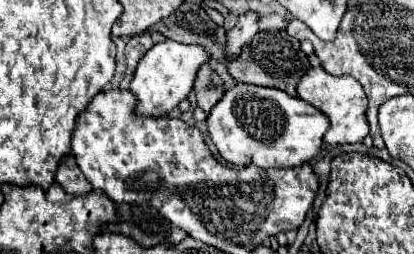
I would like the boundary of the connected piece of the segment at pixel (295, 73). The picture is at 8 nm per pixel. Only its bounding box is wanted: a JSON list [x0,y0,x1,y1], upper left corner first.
[226,30,310,96]

